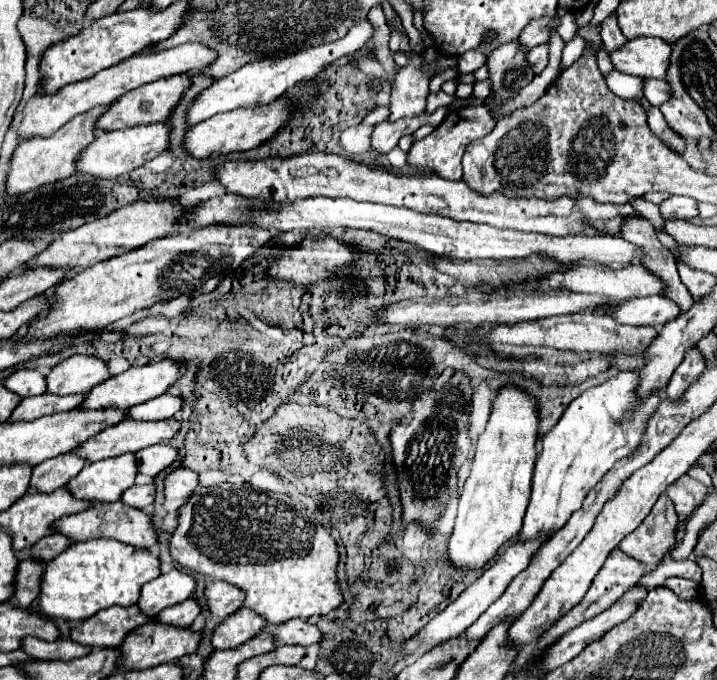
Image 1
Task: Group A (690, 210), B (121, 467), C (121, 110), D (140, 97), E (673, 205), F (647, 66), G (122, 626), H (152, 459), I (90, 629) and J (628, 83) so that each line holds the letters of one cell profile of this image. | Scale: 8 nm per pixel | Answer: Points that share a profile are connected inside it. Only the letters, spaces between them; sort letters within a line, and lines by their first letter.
A E
B
C D
F
G I
H
J

